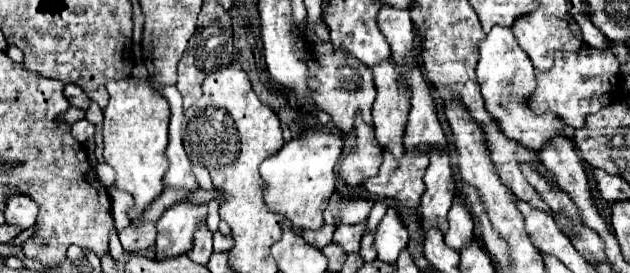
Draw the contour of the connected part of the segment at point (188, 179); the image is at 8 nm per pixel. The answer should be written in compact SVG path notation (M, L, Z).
M161 86L157 88L157 92L169 102L171 108L171 120L169 120L169 146L167 146L167 160L169 160L169 170L167 170L163 183L165 187L184 188L187 190L195 190L197 178L191 170L191 160L183 150L183 120L185 120L185 112L183 112L183 98L179 94L179 90L175 86Z

